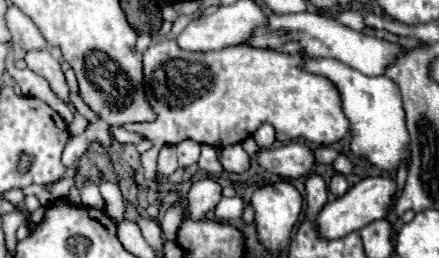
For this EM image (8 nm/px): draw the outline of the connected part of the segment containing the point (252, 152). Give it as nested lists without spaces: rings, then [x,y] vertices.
[[[250,137],[242,143],[242,147],[266,171],[276,173],[276,175],[286,177],[286,179],[306,177],[316,163],[314,155],[312,155],[312,149],[304,143],[290,143],[290,145],[282,145],[282,147],[276,147],[276,149],[258,151],[258,145]]]

